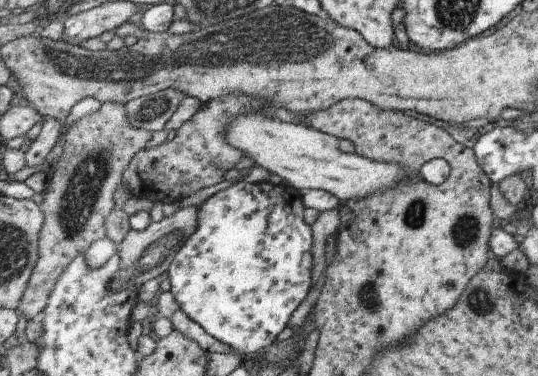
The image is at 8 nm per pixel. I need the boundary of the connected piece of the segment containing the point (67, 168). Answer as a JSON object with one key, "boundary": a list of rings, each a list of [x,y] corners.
{"boundary":[[[102,103],[101,108],[94,113],[73,123],[65,142],[65,150],[60,162],[49,175],[48,192],[43,196],[46,221],[40,234],[40,260],[36,264],[32,280],[25,291],[24,298],[17,312],[26,320],[37,318],[49,304],[54,287],[81,254],[91,249],[97,241],[107,238],[107,216],[118,204],[115,201],[115,191],[123,183],[123,170],[135,158],[135,154],[147,147],[147,142],[153,138],[151,131],[135,129],[128,123],[128,113],[123,103]]]}

